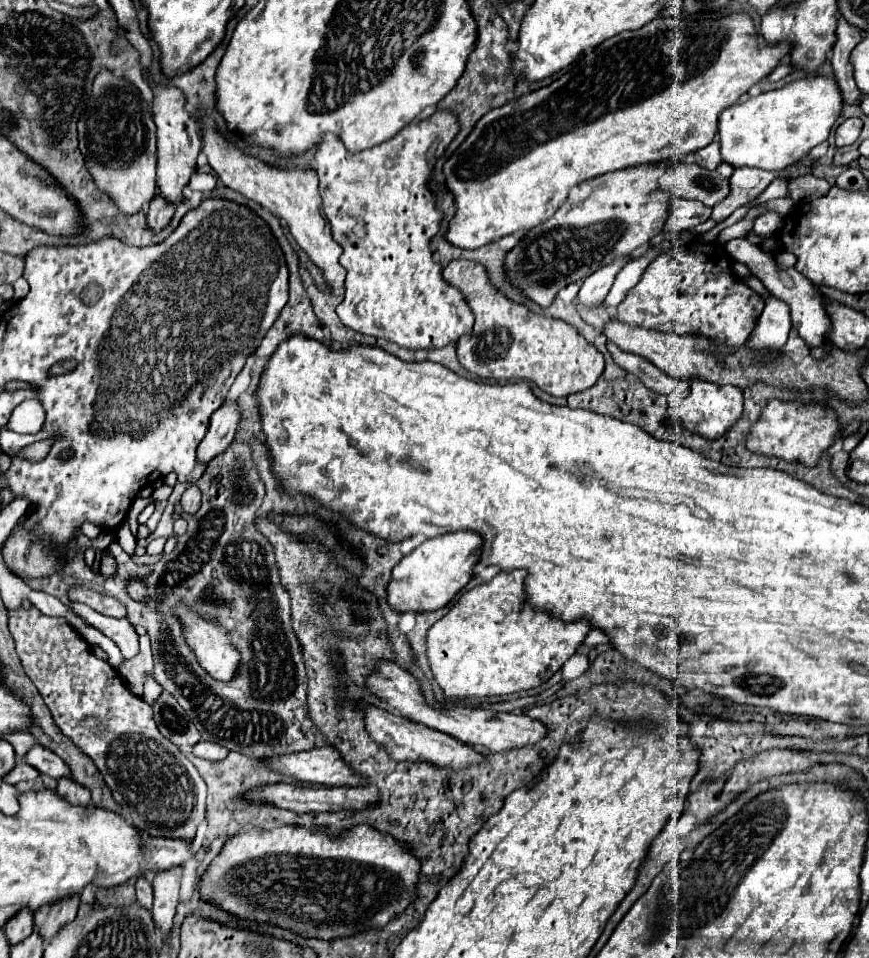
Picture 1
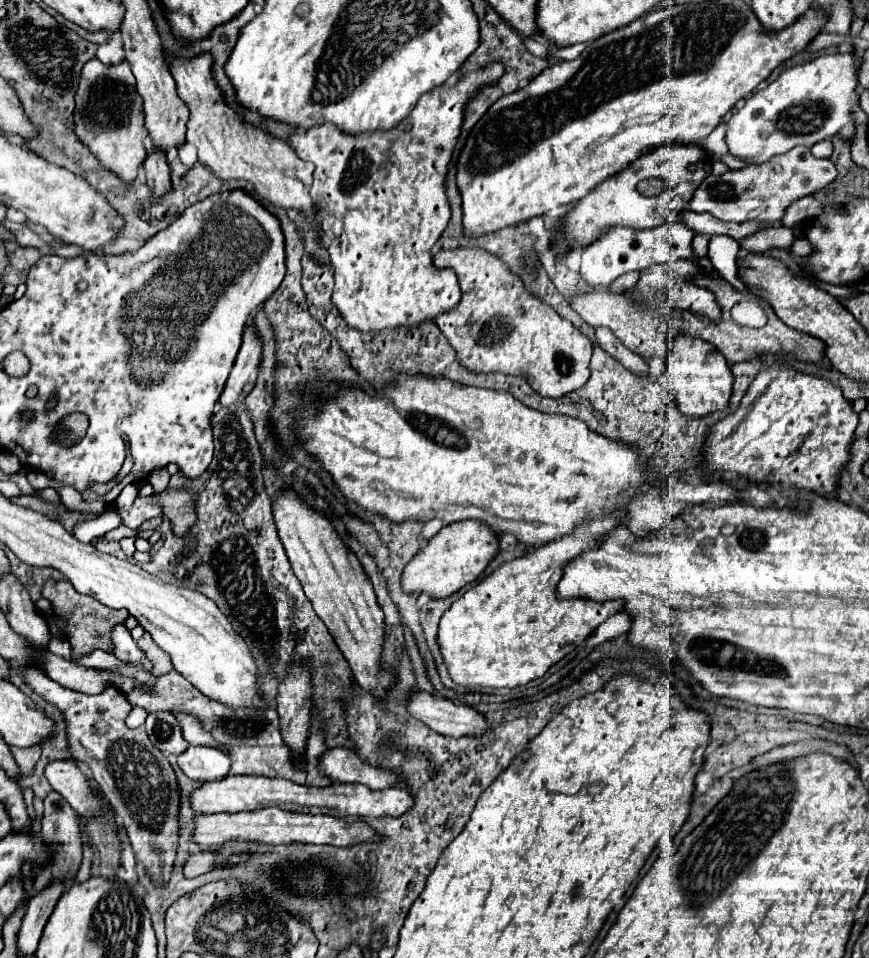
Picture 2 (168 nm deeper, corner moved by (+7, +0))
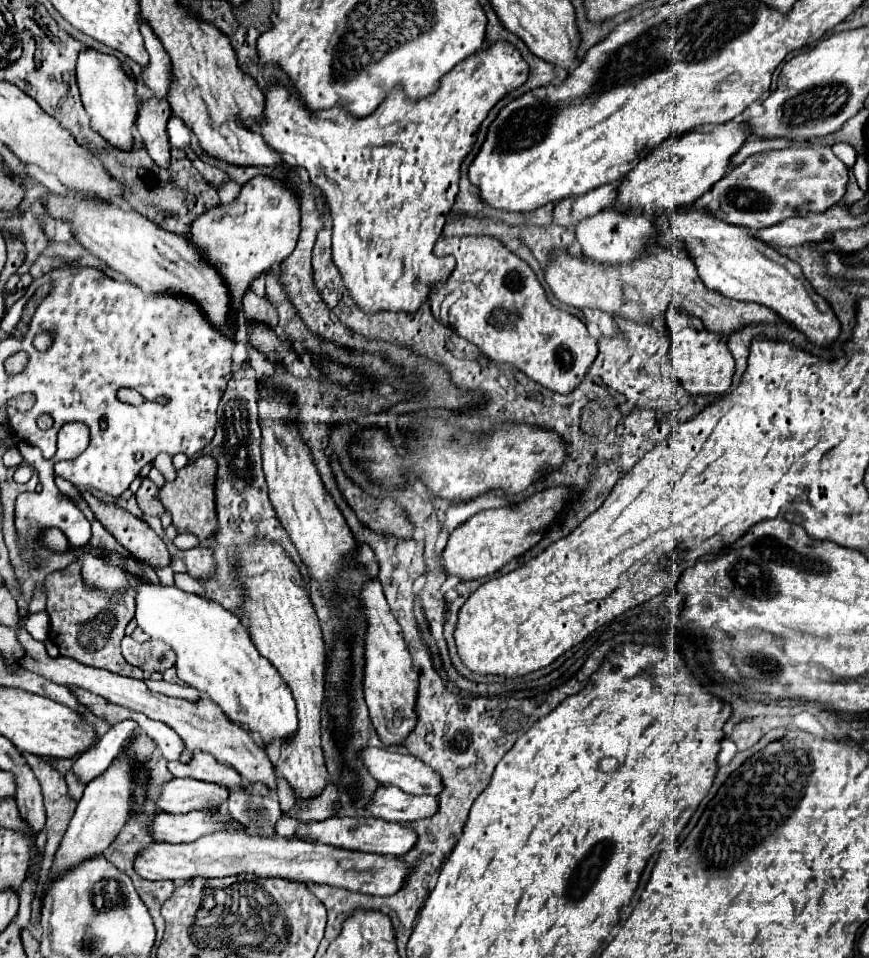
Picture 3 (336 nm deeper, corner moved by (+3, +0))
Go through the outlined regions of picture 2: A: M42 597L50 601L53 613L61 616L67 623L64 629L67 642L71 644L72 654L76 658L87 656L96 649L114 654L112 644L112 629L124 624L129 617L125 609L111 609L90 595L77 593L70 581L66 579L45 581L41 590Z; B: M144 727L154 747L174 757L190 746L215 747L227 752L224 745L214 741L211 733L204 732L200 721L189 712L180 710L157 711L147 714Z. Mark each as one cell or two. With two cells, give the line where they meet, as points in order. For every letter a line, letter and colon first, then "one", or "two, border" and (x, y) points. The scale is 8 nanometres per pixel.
A: one
B: two, border (169, 712), (178, 722), (182, 736), (189, 746)

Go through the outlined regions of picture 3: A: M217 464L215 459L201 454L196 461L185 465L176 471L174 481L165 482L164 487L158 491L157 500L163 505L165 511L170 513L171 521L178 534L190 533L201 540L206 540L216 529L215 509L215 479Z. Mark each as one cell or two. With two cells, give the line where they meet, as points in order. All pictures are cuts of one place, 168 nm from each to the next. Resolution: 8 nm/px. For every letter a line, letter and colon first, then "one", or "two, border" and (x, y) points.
A: one

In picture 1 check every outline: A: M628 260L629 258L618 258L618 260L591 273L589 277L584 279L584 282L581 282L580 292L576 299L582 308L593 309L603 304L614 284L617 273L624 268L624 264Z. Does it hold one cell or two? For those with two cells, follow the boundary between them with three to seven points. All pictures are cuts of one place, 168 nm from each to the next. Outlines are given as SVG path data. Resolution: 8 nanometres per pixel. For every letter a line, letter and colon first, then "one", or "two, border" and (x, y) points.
A: one

